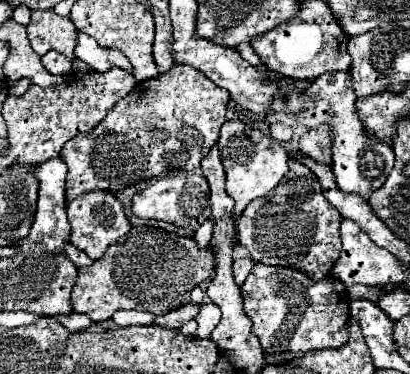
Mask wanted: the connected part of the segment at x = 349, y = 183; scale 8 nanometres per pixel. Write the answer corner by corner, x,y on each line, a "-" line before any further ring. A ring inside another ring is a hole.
333,71
317,77
305,93
295,93
291,85
283,87
275,95
271,113
289,113
297,117
297,121
307,129
313,129
319,123
329,123
333,127
333,173
337,187
343,193
355,193
361,199
369,201
371,193
385,183
387,175
393,169
393,149
381,141
371,139
363,131
363,125
355,111
355,101
357,95
351,87
351,73
-
281,93
289,93
289,99
283,99

